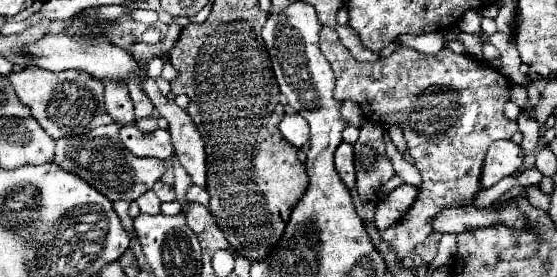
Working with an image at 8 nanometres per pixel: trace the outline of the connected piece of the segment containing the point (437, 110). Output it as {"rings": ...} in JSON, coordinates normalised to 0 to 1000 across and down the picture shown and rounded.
{"rings":[[[591,90],[576,97],[573,170],[601,264],[601,357],[630,357],[652,379],[652,415],[662,437],[706,437],[716,451],[745,603],[756,625],[759,661],[745,733],[709,819],[684,841],[709,892],[716,935],[724,935],[774,841],[774,791],[788,755],[842,740],[853,697],[864,690],[860,639],[874,531],[885,509],[917,502],[932,473],[928,437],[910,430],[903,408],[917,357],[917,300],[892,249],[867,242],[871,227],[813,191],[806,170],[795,170],[781,199],[716,170],[695,213],[648,227]]]}

